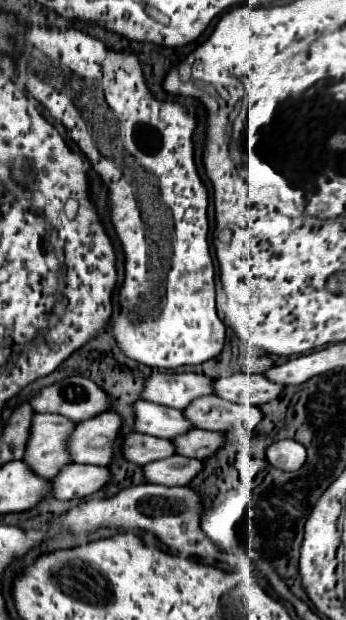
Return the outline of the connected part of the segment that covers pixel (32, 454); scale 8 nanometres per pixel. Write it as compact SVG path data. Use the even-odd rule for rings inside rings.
M35 414L31 426L31 438L25 450L25 464L39 476L53 478L61 468L73 460L69 456L69 438L77 422L59 414Z

